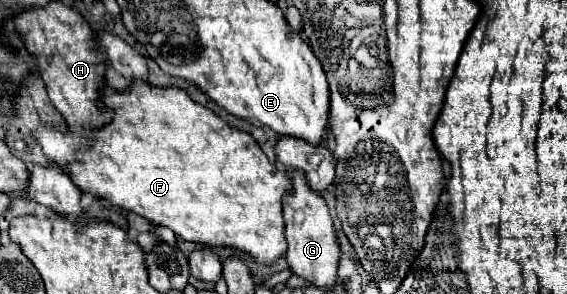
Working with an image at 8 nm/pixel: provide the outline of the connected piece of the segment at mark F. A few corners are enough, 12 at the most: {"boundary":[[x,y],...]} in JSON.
{"boundary":[[184,89],[36,127],[80,191],[258,263],[290,177]]}

